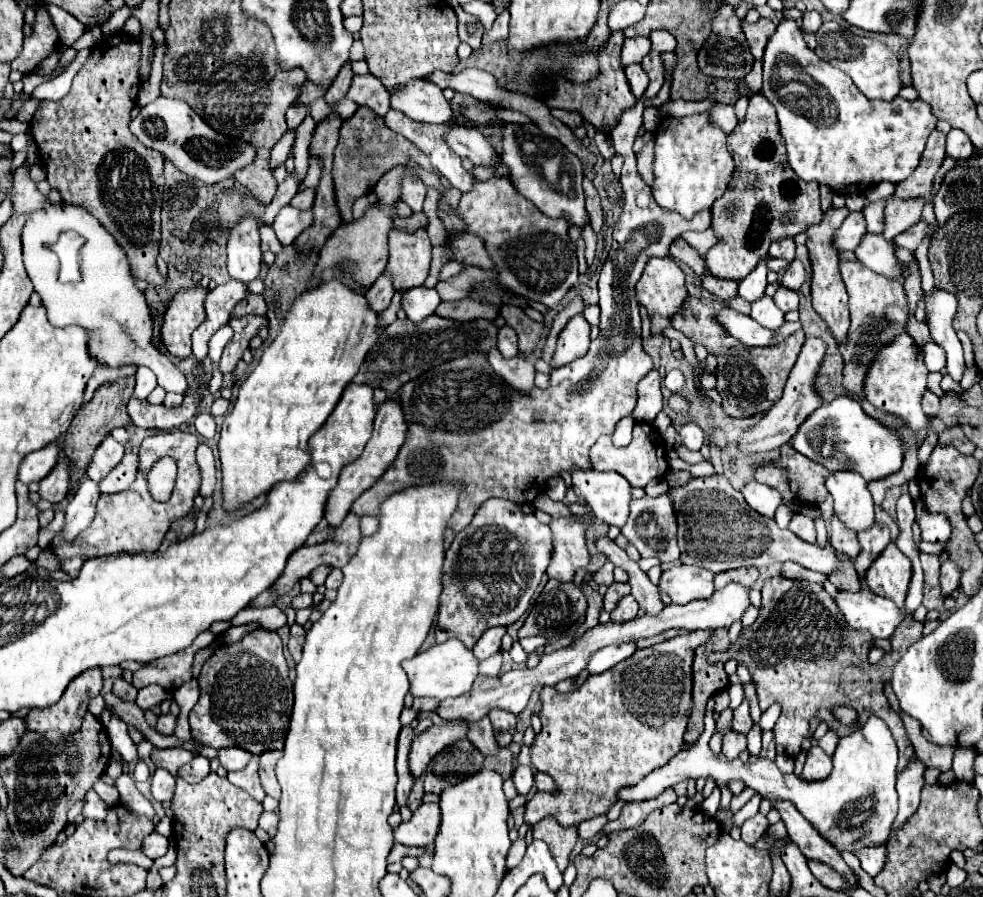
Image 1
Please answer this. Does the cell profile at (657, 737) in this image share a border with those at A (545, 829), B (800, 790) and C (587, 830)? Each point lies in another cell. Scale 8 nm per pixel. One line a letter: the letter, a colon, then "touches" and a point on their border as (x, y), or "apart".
A: touches (556, 822)
B: touches (647, 775)
C: touches (590, 818)

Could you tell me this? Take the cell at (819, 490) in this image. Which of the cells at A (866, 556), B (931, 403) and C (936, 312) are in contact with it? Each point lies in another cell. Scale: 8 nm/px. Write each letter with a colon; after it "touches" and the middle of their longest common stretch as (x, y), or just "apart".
A: apart
B: apart
C: apart

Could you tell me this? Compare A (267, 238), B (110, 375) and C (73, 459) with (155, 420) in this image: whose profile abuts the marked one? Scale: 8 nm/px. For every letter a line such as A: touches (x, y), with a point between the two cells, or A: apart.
A: apart
B: apart
C: touches (126, 408)

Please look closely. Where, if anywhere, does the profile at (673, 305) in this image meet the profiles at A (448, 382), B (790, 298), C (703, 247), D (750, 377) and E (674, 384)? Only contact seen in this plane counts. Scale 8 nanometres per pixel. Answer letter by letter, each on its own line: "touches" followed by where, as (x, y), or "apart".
A: touches (641, 275)
B: apart
C: apart
D: touches (680, 306)
E: apart

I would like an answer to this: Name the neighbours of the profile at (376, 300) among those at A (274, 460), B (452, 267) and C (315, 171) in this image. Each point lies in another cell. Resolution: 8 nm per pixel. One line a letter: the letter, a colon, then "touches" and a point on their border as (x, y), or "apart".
A: touches (368, 305)
B: apart
C: apart

